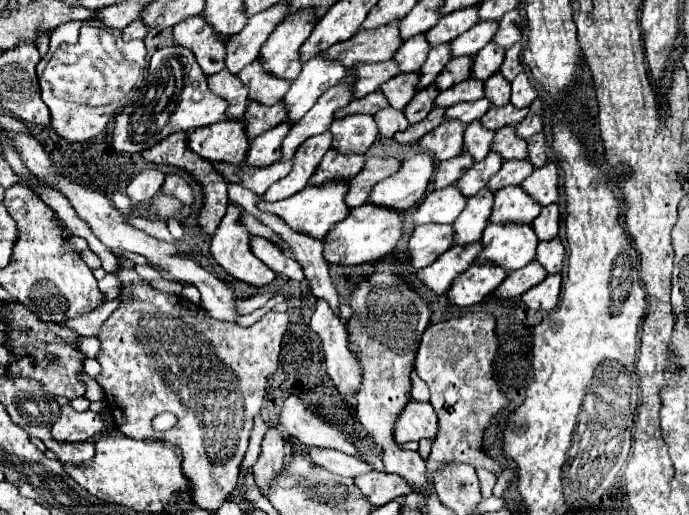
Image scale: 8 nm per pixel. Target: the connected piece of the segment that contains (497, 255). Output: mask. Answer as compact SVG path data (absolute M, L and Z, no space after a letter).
M488 224L482 232L482 250L476 264L500 266L508 272L520 270L534 260L538 246L532 226L492 226Z

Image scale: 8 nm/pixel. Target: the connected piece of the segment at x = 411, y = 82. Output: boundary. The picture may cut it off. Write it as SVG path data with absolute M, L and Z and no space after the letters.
M398 74L390 82L384 82L380 90L384 92L392 108L402 110L404 104L408 104L416 94L414 86L416 86L416 74Z

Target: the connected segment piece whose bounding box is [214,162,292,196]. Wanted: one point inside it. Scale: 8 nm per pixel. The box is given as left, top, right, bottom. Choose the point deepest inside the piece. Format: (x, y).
(258, 181)

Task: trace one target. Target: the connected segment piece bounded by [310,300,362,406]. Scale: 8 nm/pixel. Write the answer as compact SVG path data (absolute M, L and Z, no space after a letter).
M316 300L310 328L316 330L322 338L326 368L338 392L350 406L356 406L354 390L358 390L362 384L362 368L352 352L348 352L348 338L342 320L336 318L332 310L328 310L328 304L324 300Z

